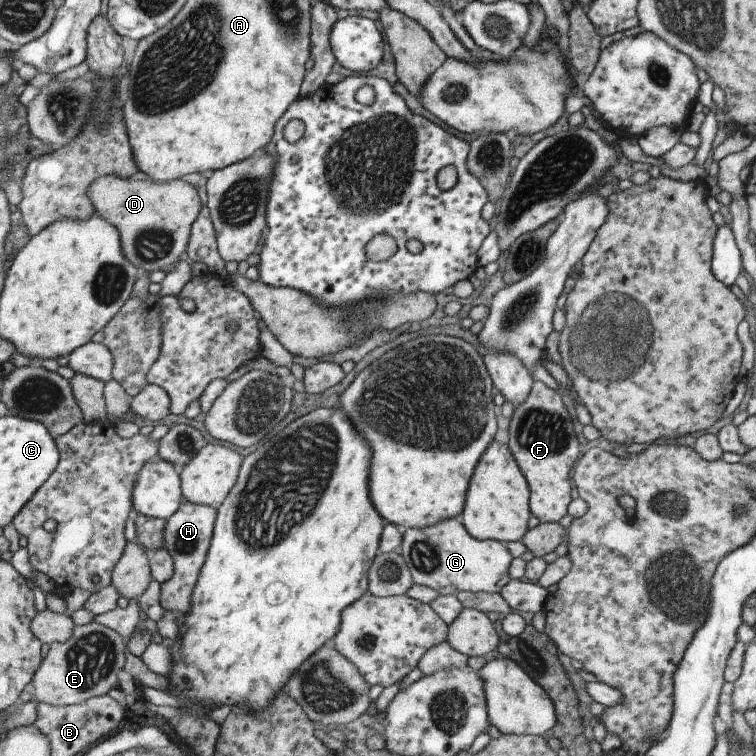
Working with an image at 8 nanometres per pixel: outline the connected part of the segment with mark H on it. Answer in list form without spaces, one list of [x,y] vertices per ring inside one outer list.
[[[185,500],[177,506],[177,510],[169,518],[165,519],[163,544],[165,552],[172,560],[172,577],[160,584],[158,604],[163,610],[181,612],[181,614],[189,610],[190,594],[207,555],[214,520],[215,509],[211,506],[193,504]]]

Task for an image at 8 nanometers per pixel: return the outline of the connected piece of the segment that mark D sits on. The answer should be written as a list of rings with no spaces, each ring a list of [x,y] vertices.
[[[100,176],[87,186],[87,198],[93,206],[93,213],[115,226],[115,230],[119,234],[119,246],[121,246],[125,260],[131,262],[139,273],[164,270],[183,257],[181,252],[186,250],[190,226],[202,206],[197,190],[180,179],[157,182],[149,178],[143,181],[133,181],[117,178],[117,176]]]

